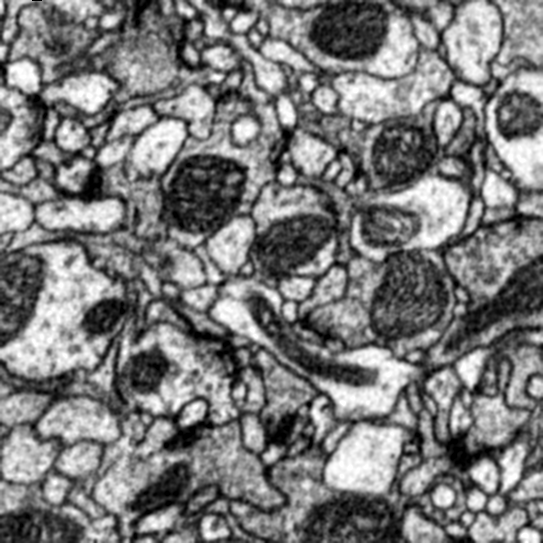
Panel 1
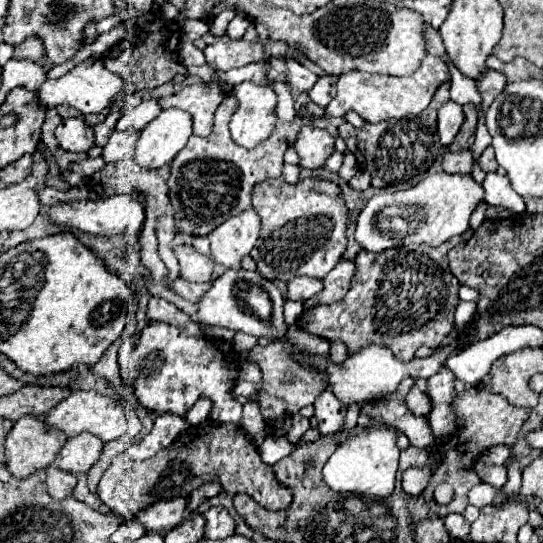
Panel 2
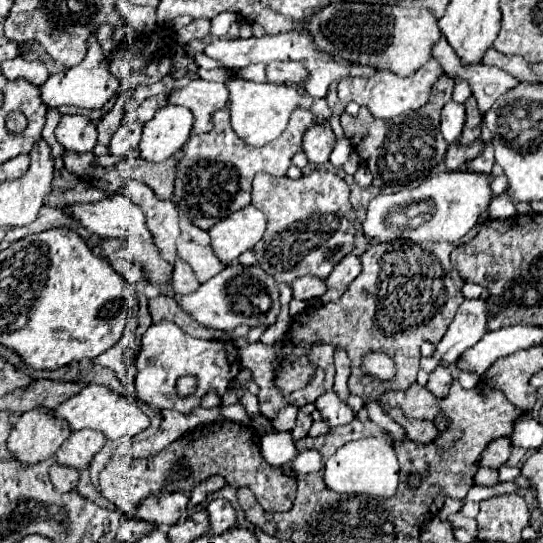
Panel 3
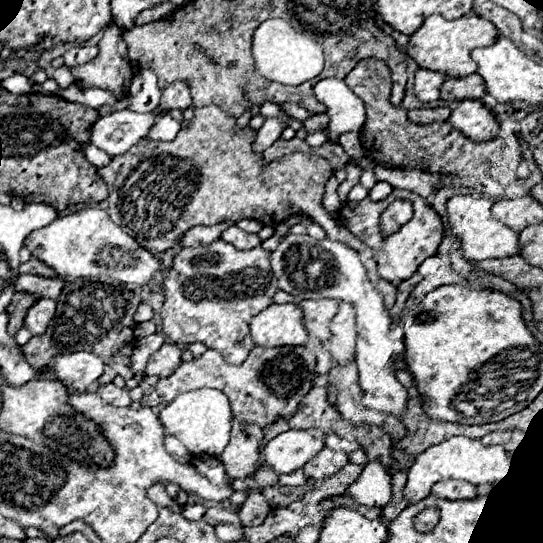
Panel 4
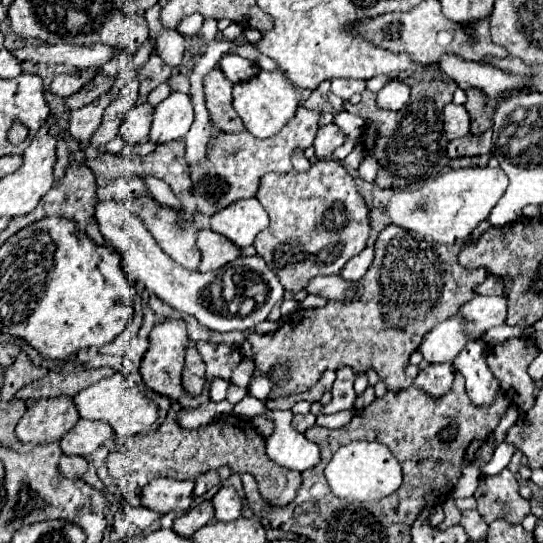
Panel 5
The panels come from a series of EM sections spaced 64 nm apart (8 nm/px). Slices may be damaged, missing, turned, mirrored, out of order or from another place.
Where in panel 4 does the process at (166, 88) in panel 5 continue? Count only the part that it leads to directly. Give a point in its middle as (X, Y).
(296, 477)

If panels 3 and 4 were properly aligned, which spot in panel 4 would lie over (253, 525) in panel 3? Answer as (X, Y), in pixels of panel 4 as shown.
(409, 58)

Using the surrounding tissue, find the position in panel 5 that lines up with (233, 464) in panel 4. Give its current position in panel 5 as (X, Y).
(213, 84)

